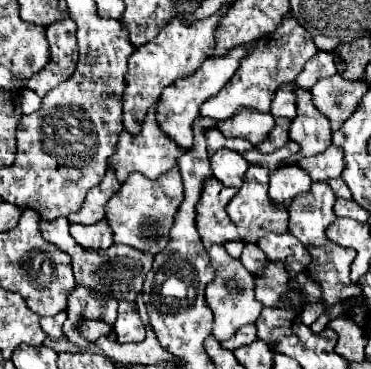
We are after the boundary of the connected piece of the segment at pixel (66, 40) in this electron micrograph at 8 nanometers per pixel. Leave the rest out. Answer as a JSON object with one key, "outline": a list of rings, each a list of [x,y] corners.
{"outline":[[[71,18],[59,20],[47,28],[47,40],[51,46],[51,60],[49,64],[29,80],[27,88],[31,88],[41,98],[53,90],[57,84],[65,82],[77,66],[77,38],[75,38],[75,24]]]}

